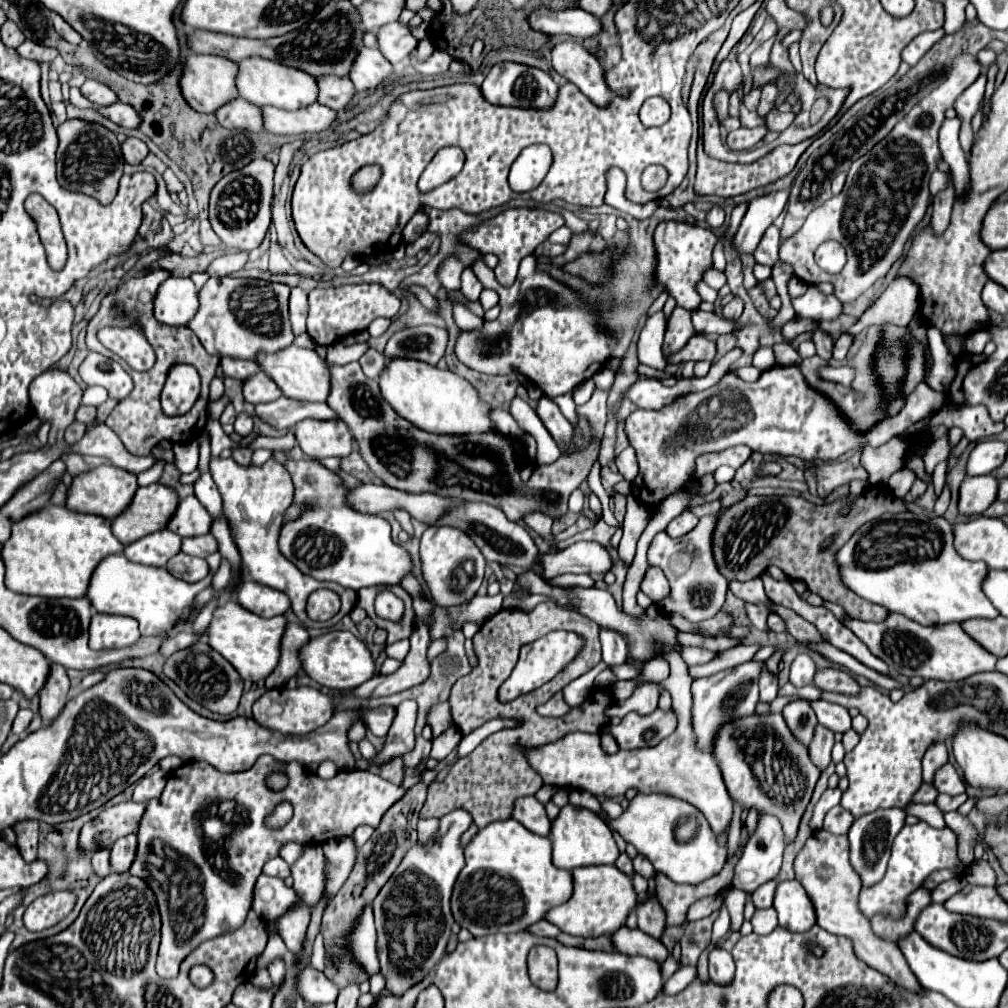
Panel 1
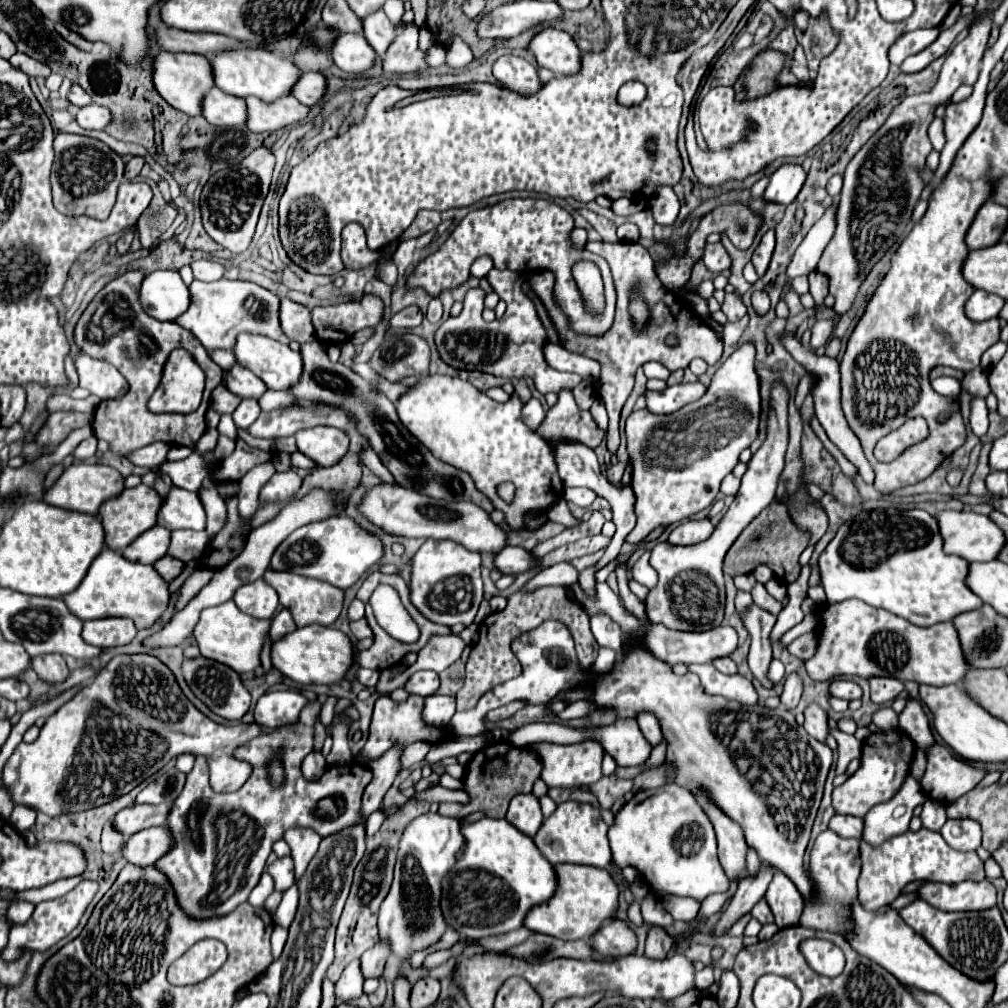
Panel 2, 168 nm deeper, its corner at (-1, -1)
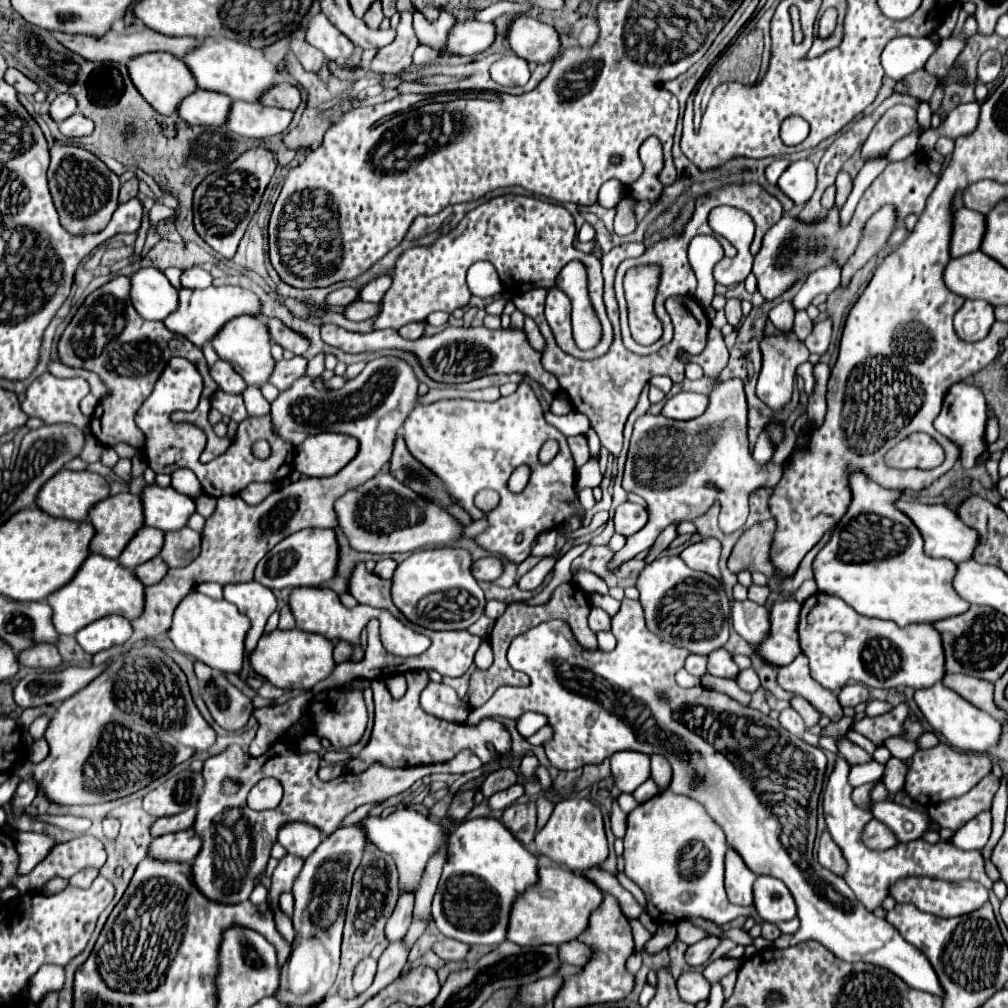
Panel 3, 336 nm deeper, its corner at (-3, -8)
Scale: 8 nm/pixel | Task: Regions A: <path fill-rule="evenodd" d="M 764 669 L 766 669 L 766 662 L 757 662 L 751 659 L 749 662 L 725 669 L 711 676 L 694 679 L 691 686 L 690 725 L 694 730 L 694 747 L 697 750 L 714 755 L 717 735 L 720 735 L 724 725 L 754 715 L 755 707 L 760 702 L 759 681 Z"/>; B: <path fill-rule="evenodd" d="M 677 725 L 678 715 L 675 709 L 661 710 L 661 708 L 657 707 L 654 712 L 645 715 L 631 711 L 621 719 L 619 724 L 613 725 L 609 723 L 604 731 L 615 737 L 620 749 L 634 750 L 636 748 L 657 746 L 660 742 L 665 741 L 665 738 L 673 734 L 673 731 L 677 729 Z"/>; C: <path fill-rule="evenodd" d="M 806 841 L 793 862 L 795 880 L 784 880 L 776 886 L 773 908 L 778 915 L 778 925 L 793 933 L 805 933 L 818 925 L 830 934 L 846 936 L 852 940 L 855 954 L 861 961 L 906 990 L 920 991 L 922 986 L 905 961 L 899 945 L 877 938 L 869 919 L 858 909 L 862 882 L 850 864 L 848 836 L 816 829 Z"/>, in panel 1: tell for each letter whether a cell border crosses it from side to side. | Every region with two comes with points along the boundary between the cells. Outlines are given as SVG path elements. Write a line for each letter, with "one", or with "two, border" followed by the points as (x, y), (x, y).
A: one
B: one
C: two, border (795, 879), (801, 884), (812, 902), (816, 924)

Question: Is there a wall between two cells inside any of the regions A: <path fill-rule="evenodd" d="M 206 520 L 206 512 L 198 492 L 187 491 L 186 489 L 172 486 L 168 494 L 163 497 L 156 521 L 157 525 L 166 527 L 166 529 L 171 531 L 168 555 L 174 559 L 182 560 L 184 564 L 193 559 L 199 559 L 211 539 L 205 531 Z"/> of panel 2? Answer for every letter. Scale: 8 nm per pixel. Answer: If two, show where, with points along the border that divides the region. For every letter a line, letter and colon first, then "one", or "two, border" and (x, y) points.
A: two, border (204, 530), (180, 528), (174, 529), (171, 532)

